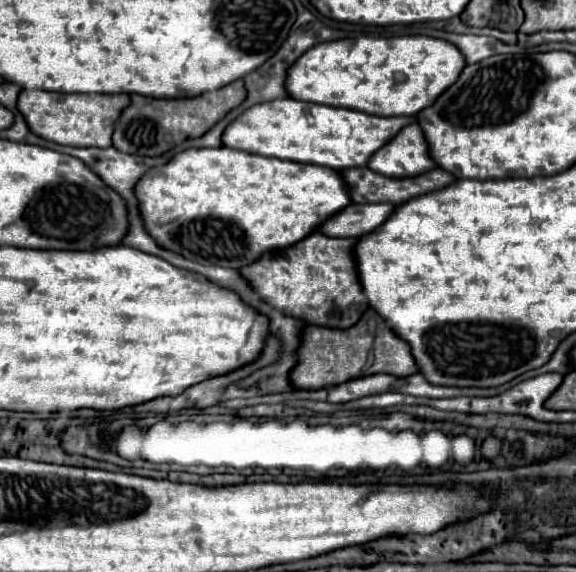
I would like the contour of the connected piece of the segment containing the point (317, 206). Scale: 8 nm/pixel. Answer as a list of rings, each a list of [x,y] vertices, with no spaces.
[[[192,148],[192,150],[184,150],[180,154],[176,154],[168,164],[152,168],[136,186],[136,196],[140,200],[140,210],[144,216],[144,224],[148,228],[148,232],[156,238],[156,242],[162,248],[168,248],[172,252],[182,254],[184,258],[196,260],[200,264],[214,264],[214,266],[224,266],[224,268],[242,268],[242,266],[250,266],[252,262],[256,262],[262,254],[272,252],[272,250],[284,250],[288,246],[292,246],[292,242],[300,242],[300,238],[306,238],[306,234],[318,230],[318,226],[322,226],[326,222],[326,218],[332,218],[334,214],[338,214],[340,210],[344,210],[352,200],[348,198],[348,186],[344,186],[344,178],[340,178],[340,172],[332,170],[332,168],[324,168],[324,166],[314,166],[314,164],[296,164],[290,160],[280,160],[280,158],[266,158],[266,156],[252,156],[248,152],[242,150],[234,150],[234,148]]]

